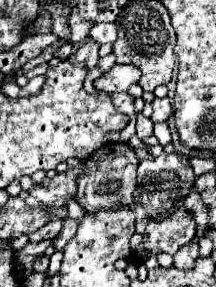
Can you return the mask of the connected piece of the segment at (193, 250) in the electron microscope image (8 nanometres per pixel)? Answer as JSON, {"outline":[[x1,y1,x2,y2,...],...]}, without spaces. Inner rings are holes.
{"outline":[[193,241,185,247,181,247,177,253,175,253,175,267,177,269,183,269,183,271,189,271,195,267,195,261,199,259,199,245]]}

